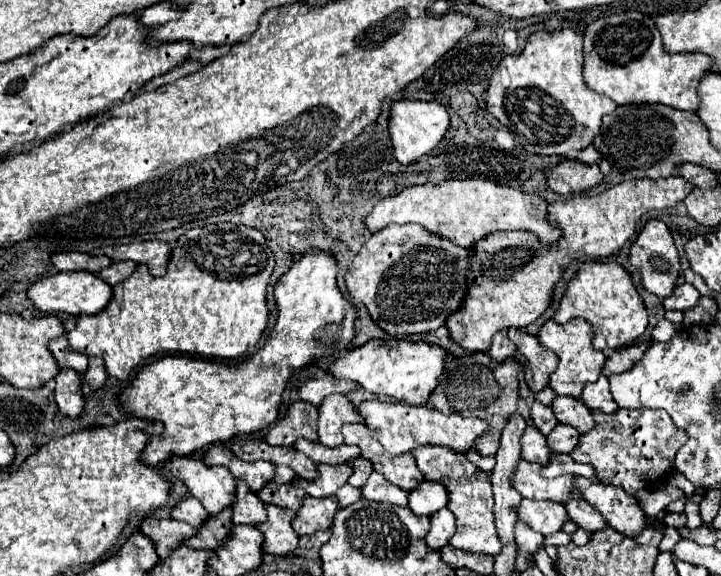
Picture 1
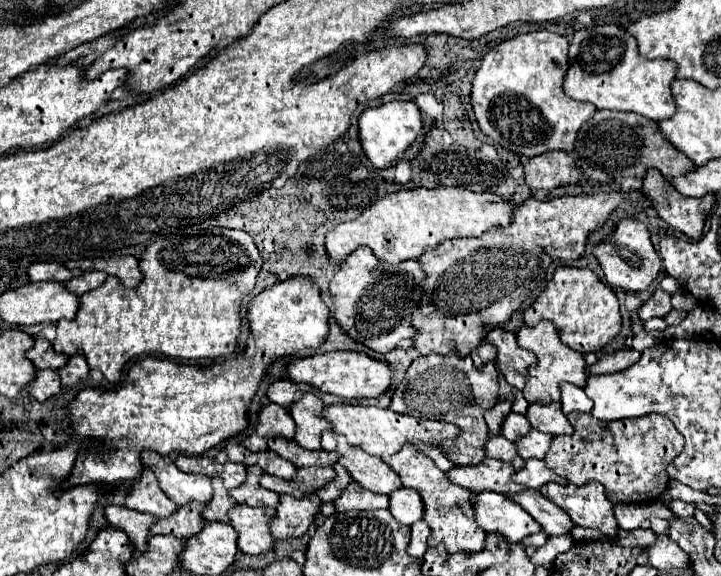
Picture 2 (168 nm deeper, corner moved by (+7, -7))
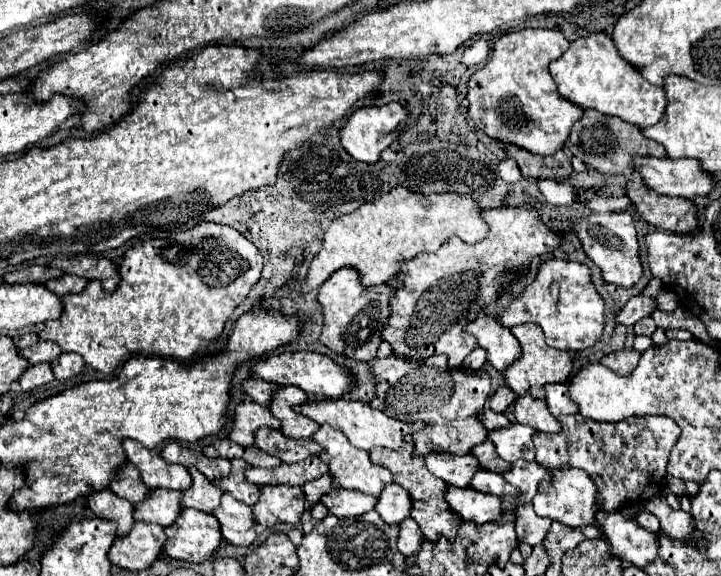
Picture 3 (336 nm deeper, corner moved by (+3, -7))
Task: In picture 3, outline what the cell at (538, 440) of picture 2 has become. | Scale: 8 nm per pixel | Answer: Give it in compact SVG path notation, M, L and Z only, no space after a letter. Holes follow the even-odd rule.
M513 424L509 428L501 428L495 432L489 432L487 438L493 440L497 454L507 460L507 462L517 462L519 458L523 460L533 460L535 458L535 446L533 446L533 434L535 430L529 426Z

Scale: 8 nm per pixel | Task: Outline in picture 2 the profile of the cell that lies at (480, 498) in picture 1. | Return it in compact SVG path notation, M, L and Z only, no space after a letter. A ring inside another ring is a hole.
M403 446L397 454L387 454L385 458L381 458L385 464L389 464L395 474L401 478L405 488L413 488L419 492L421 500L423 500L423 520L427 522L427 526L431 528L431 536L429 536L429 546L437 546L439 542L443 542L447 546L447 552L479 552L485 546L485 536L483 530L477 526L475 522L475 514L473 508L469 504L469 498L473 496L473 492L451 484L445 478L445 472L439 470L435 466L435 462L431 458L427 458L423 452L419 452L415 446Z

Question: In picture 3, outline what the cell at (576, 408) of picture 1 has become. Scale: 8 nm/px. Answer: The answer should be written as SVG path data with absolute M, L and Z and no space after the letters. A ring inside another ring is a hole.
M525 394L517 398L515 402L515 418L519 424L527 424L535 428L537 432L561 432L561 422L549 412L545 400L533 398L531 394Z

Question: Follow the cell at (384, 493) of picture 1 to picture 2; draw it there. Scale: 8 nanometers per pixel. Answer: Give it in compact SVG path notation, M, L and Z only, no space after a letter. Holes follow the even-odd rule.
M349 482L341 496L333 502L337 512L351 512L351 510L377 510L387 508L389 498L383 494L371 494L369 490L357 486L357 482Z

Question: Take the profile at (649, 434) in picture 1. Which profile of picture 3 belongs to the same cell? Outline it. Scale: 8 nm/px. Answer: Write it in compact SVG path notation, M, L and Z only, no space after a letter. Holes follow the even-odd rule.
M581 414L561 416L563 430L559 434L535 434L535 460L547 470L585 470L599 488L605 512L617 512L625 504L643 504L663 490L665 466L673 444L681 436L681 428L669 416L625 418L621 422L593 422Z

